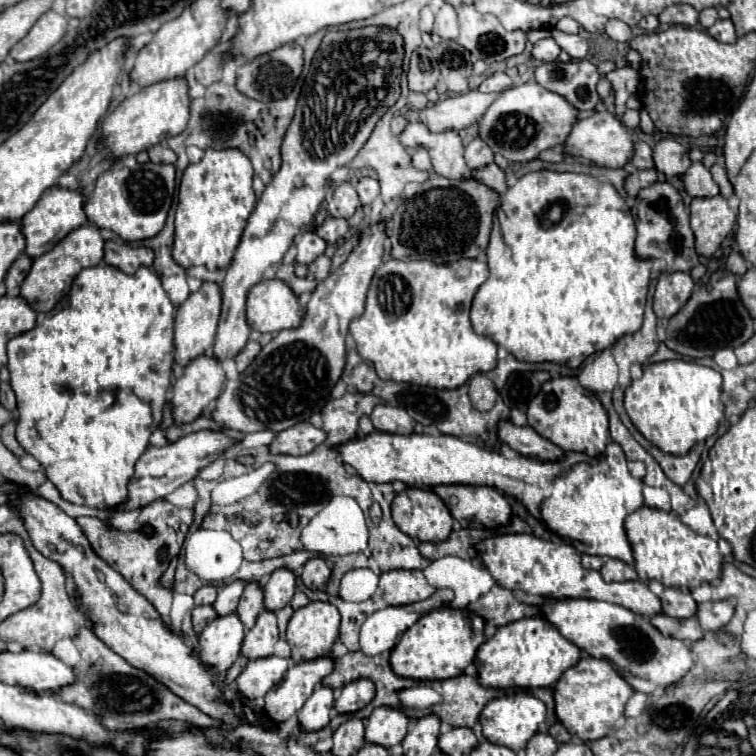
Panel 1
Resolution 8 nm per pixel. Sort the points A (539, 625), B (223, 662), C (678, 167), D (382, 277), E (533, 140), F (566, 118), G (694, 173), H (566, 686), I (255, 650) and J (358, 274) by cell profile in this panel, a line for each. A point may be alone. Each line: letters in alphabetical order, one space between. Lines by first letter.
A
B
C
D
E F
G
H
I
J

